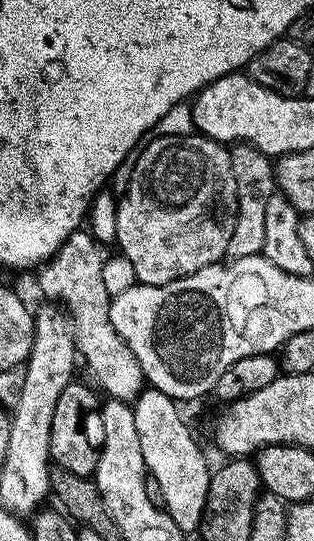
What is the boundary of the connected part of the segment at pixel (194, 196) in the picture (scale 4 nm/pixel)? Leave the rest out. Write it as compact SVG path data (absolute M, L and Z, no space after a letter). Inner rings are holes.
M200 134L158 136L141 148L130 184L117 205L115 241L120 255L135 266L138 281L166 284L218 263L228 253L237 217L229 153L224 143ZM133 220L141 220L143 228L131 228ZM143 230L149 234L131 234Z

